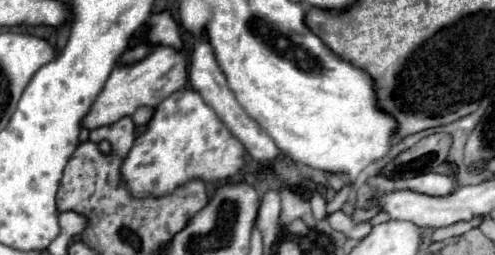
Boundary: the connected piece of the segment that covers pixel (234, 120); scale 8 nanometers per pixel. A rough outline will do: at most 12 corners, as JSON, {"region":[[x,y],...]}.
{"region":[[197,40],[189,82],[255,162],[281,154],[235,100],[211,46]]}

